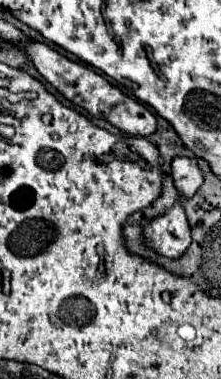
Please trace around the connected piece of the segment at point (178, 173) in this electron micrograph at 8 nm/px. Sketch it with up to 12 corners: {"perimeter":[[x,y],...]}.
{"perimeter":[[187,156],[173,158],[177,190],[191,198],[203,184],[203,172]]}

